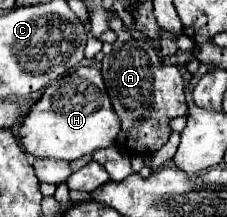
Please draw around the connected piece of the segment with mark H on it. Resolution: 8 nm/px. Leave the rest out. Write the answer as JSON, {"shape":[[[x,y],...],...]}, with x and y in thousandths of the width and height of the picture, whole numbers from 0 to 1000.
{"shape":[[[357,304],[278,359],[225,378],[189,442],[137,488],[93,553],[84,636],[119,710],[225,737],[339,737],[427,682],[507,664],[524,618],[524,544],[489,507],[445,332],[410,304]]]}

